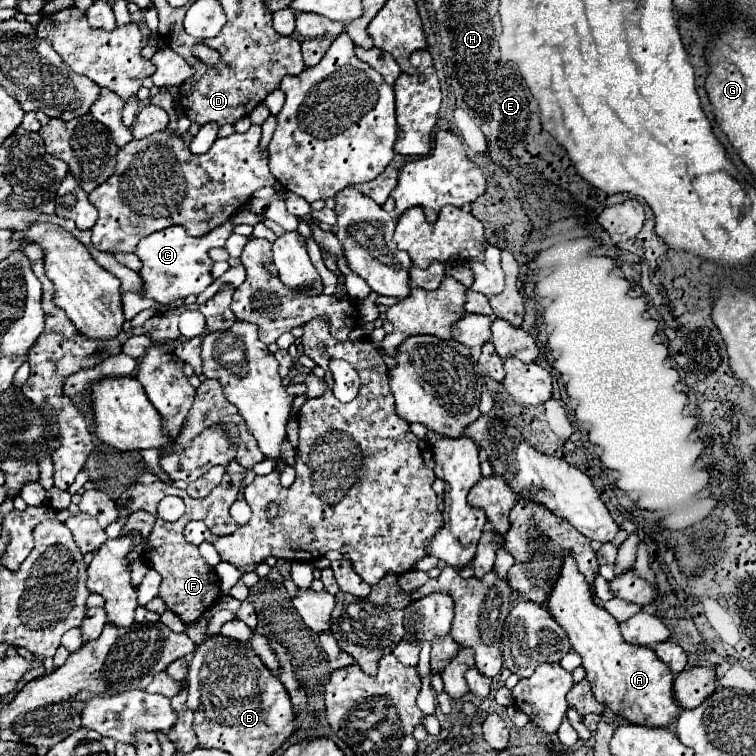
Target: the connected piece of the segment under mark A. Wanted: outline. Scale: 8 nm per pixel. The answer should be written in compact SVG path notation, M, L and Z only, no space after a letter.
M573 558L565 560L561 578L549 596L551 616L563 626L571 646L579 652L587 680L593 686L595 698L627 724L649 728L669 728L683 708L675 700L675 674L647 646L633 646L621 638L617 620L591 598L591 588L585 576L577 570Z

